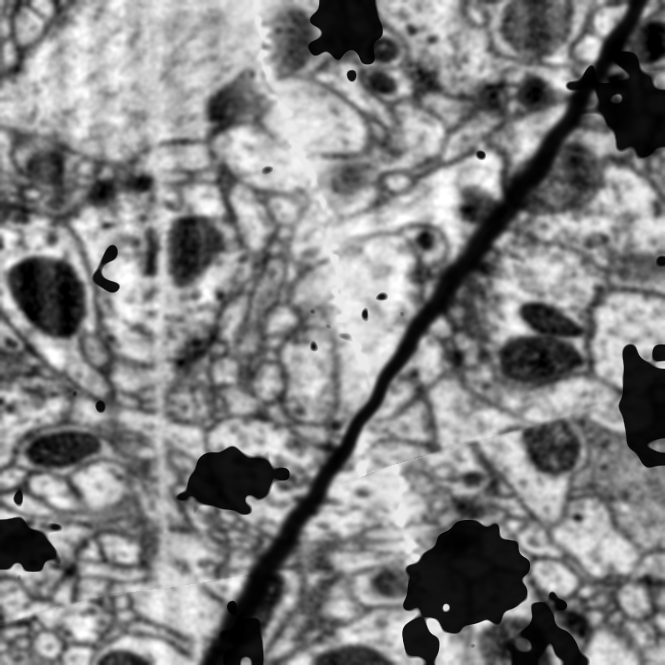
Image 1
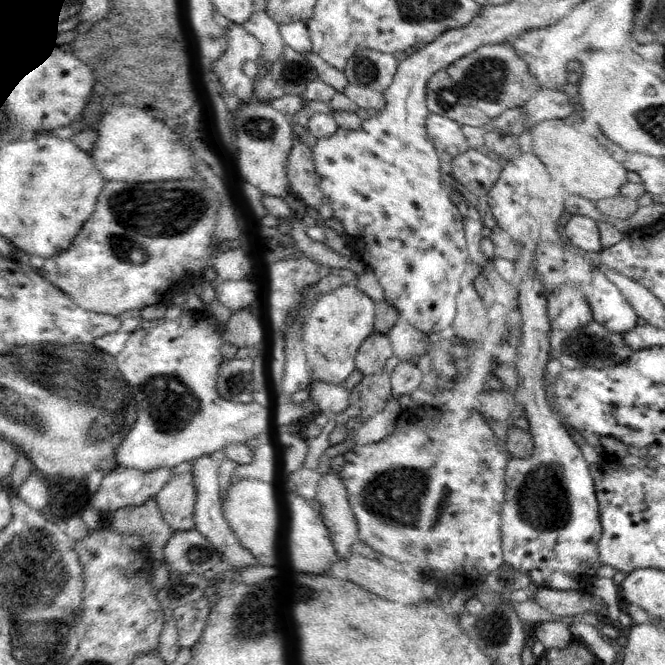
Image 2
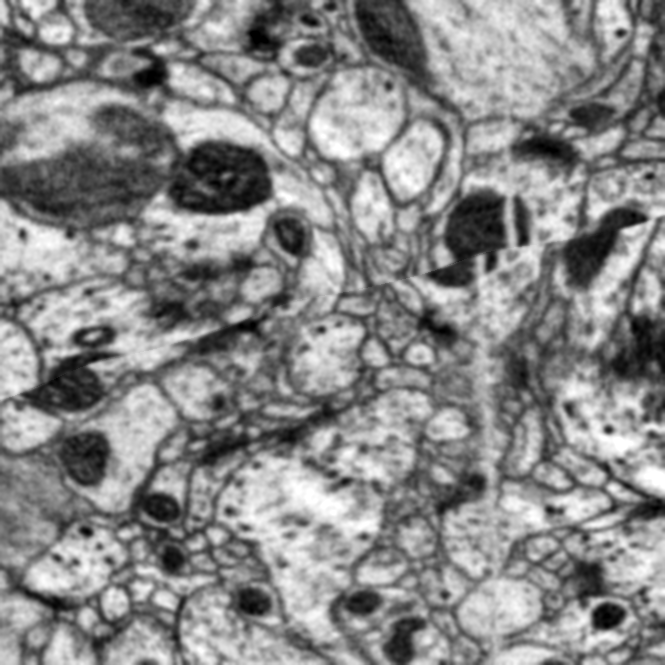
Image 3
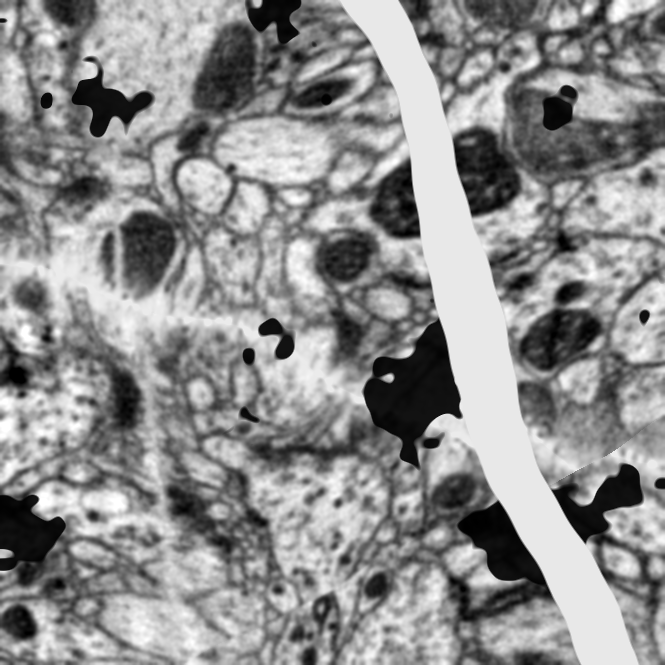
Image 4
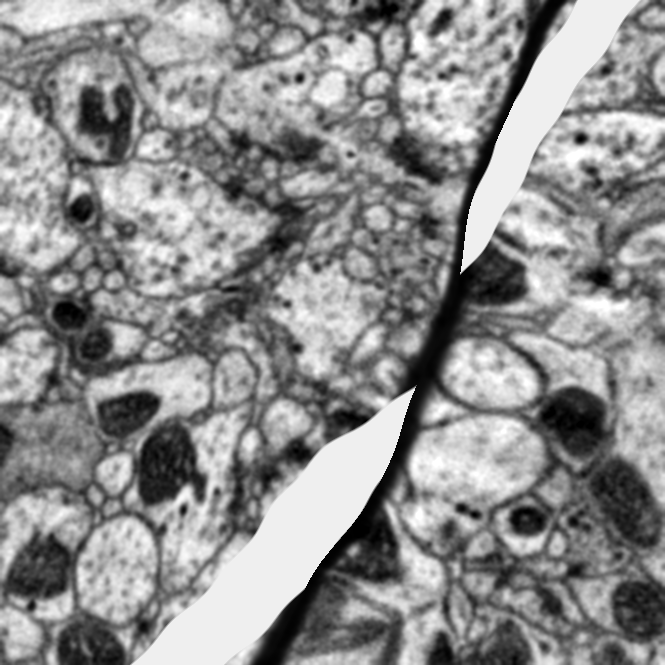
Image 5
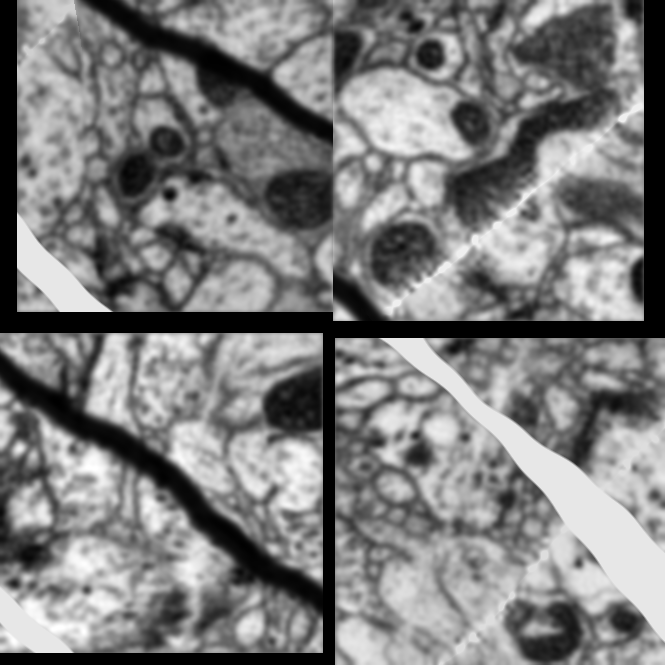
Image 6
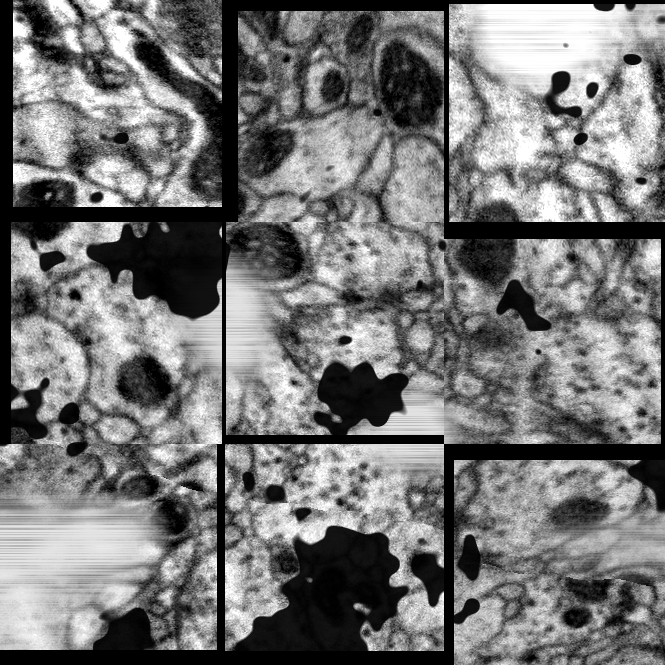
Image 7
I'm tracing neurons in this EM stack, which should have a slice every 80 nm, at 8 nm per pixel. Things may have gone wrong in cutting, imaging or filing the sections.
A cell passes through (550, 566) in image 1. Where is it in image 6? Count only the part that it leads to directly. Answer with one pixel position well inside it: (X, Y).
(179, 287)

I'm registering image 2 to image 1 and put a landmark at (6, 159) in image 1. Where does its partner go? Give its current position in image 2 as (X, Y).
(531, 632)

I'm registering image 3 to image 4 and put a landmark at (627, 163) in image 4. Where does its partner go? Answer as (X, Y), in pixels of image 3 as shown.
(31, 216)

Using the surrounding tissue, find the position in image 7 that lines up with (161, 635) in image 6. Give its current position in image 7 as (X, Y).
(543, 398)

